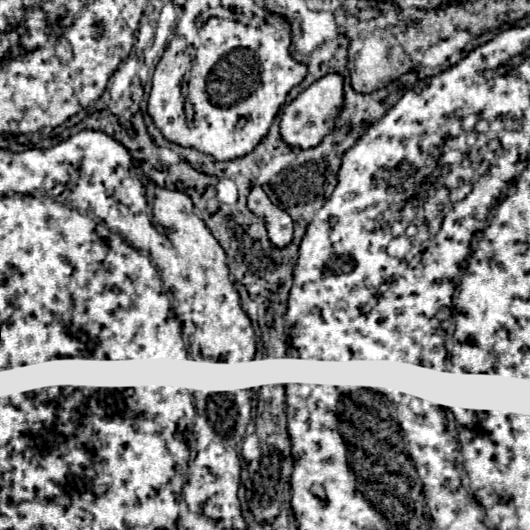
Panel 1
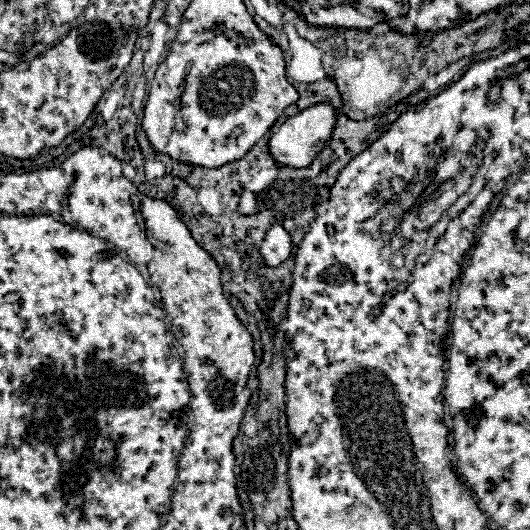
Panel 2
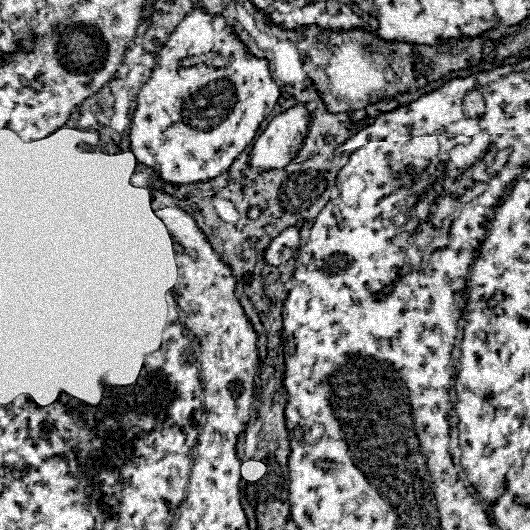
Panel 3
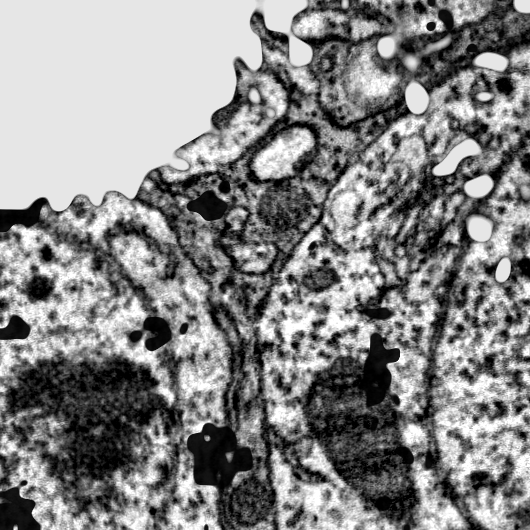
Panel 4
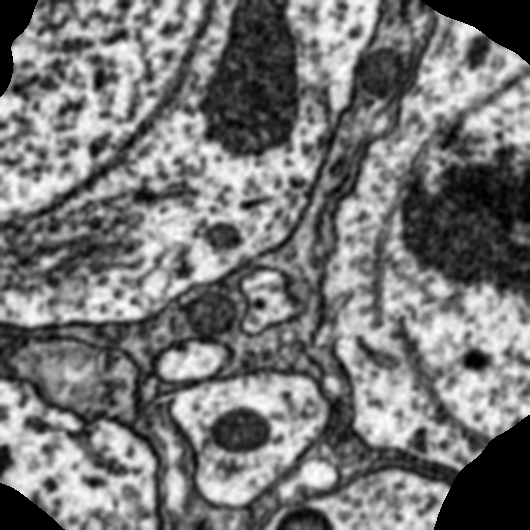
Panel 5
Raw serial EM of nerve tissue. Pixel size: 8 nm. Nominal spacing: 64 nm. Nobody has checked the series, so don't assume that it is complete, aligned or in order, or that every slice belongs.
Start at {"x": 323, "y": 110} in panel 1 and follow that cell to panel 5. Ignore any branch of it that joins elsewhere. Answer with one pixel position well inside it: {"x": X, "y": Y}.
{"x": 193, "y": 359}

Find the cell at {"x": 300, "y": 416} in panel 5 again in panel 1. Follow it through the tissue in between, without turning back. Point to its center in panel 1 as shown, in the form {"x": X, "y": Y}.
{"x": 225, "y": 76}

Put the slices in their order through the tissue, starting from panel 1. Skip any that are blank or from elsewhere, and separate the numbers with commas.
1, 2, 3, 4, 5

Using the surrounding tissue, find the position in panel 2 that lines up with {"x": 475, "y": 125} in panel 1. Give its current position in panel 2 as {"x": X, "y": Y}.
{"x": 472, "y": 140}

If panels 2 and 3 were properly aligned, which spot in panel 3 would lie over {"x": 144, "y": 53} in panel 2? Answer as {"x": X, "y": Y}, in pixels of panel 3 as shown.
{"x": 131, "y": 68}

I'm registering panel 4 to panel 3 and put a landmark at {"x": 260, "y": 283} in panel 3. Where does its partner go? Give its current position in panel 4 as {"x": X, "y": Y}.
{"x": 243, "y": 288}

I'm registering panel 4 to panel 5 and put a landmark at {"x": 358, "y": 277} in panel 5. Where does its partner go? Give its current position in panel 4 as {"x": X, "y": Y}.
{"x": 167, "y": 310}

